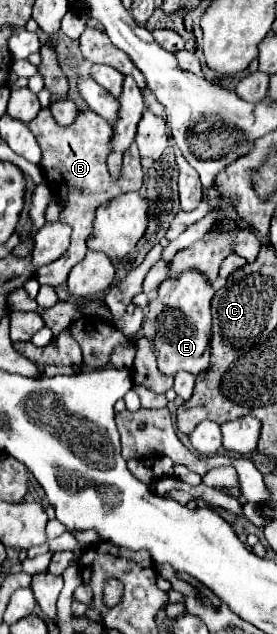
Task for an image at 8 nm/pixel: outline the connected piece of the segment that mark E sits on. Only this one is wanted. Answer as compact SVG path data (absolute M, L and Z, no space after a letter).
M187 271L175 279L165 279L159 285L157 299L149 303L147 317L141 327L143 337L155 341L155 357L163 375L187 371L199 375L209 367L209 337L211 337L211 285L199 271Z

